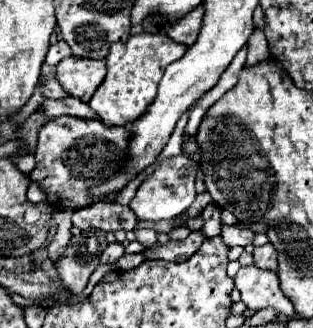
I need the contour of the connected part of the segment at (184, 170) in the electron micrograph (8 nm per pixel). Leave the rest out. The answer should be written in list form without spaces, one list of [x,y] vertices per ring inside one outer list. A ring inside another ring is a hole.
[[[175,156],[169,160],[163,160],[153,174],[149,174],[143,184],[137,188],[135,198],[131,200],[129,208],[135,212],[139,220],[171,220],[179,214],[183,214],[195,200],[195,174],[197,174],[197,162],[189,156]]]

